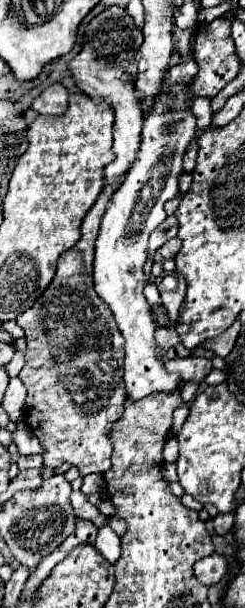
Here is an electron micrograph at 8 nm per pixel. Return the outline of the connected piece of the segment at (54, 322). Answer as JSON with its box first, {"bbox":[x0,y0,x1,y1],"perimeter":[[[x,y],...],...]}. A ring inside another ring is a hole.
{"bbox":[16,184,126,474],"perimeter":[[[108,184],[90,212],[82,222],[82,236],[74,248],[66,250],[58,258],[58,268],[54,276],[54,284],[42,292],[42,296],[34,302],[32,308],[22,312],[16,322],[24,328],[28,348],[26,348],[26,364],[20,370],[20,380],[24,382],[26,394],[26,414],[28,426],[34,436],[40,440],[44,448],[44,466],[60,466],[62,462],[70,462],[80,470],[80,474],[90,472],[106,472],[110,468],[110,454],[112,444],[106,436],[106,430],[122,416],[126,388],[122,388],[122,360],[124,360],[124,340],[118,332],[114,316],[102,298],[96,298],[94,280],[92,280],[92,260],[94,260],[94,242],[98,238],[100,220],[106,212],[106,204],[114,194],[118,184]]]}

